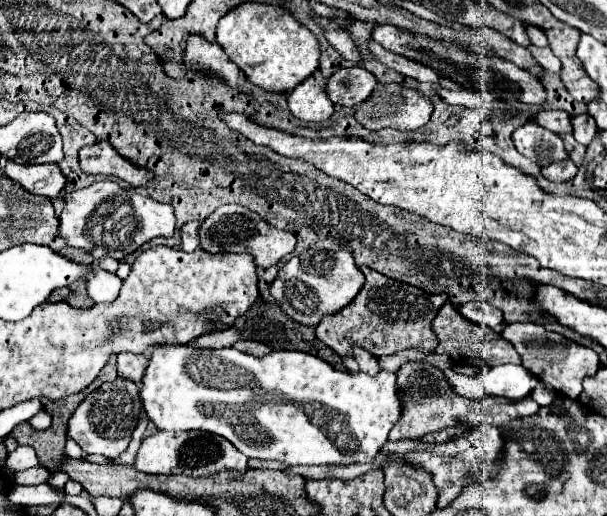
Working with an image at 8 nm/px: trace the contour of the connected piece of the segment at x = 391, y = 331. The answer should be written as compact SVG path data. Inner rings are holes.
M363 267L361 271L367 279L365 289L361 289L359 297L355 297L355 301L351 301L351 305L343 307L339 313L325 315L317 325L317 337L341 357L351 355L351 345L361 345L373 357L393 355L409 347L419 347L425 353L433 351L437 345L437 335L431 329L431 321L449 297L445 293L425 293L417 287L399 283L367 267Z

